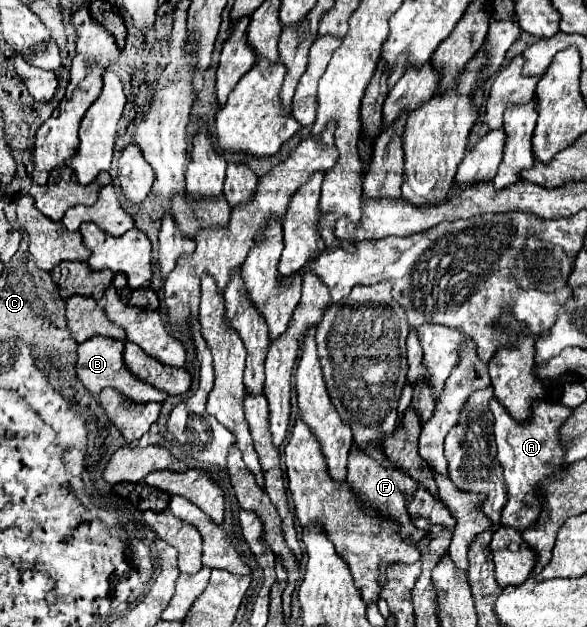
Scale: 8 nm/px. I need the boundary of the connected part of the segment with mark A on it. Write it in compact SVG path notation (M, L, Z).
M491 399L491 413L495 417L495 443L499 449L497 459L503 467L503 479L507 483L507 495L509 495L501 515L501 525L525 529L535 523L541 511L541 503L535 497L539 481L563 469L563 447L559 445L559 425L563 423L563 419L567 419L571 411L565 405L537 399L533 401L531 417L525 421L517 421L499 403L499 399Z

